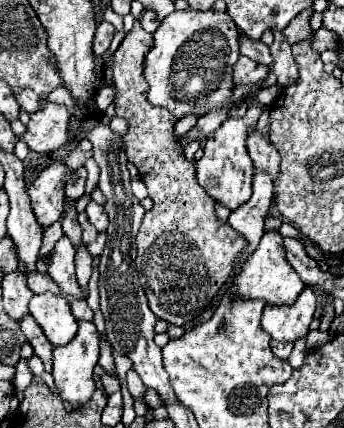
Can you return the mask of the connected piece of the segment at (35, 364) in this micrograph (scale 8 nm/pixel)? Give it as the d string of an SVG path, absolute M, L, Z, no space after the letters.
M33 355L26 361L27 364L30 366L33 375L38 375L39 377L41 377L46 382L46 384L48 384L50 390L52 390L52 392L56 394L58 390L56 390L56 386L54 386L52 375L45 371L42 361L36 355Z

